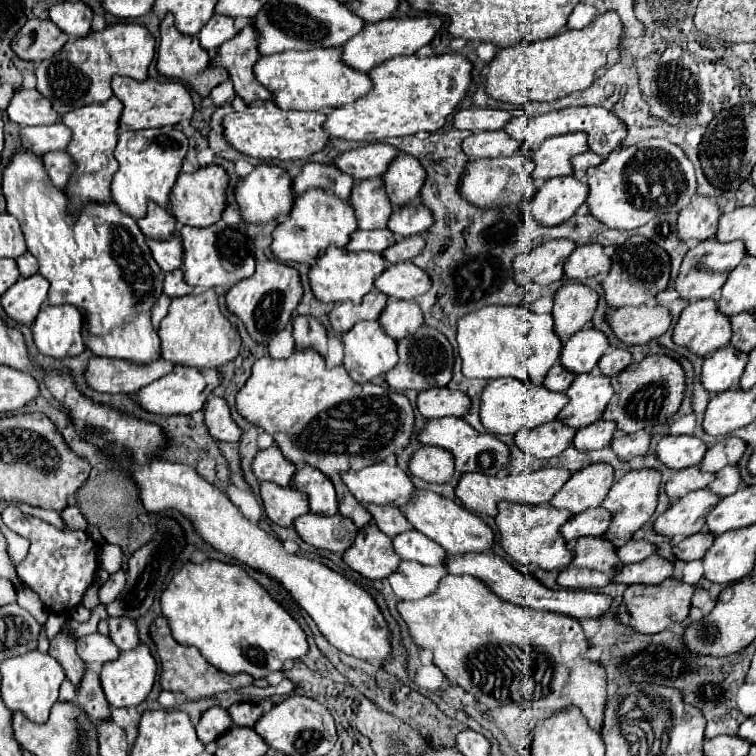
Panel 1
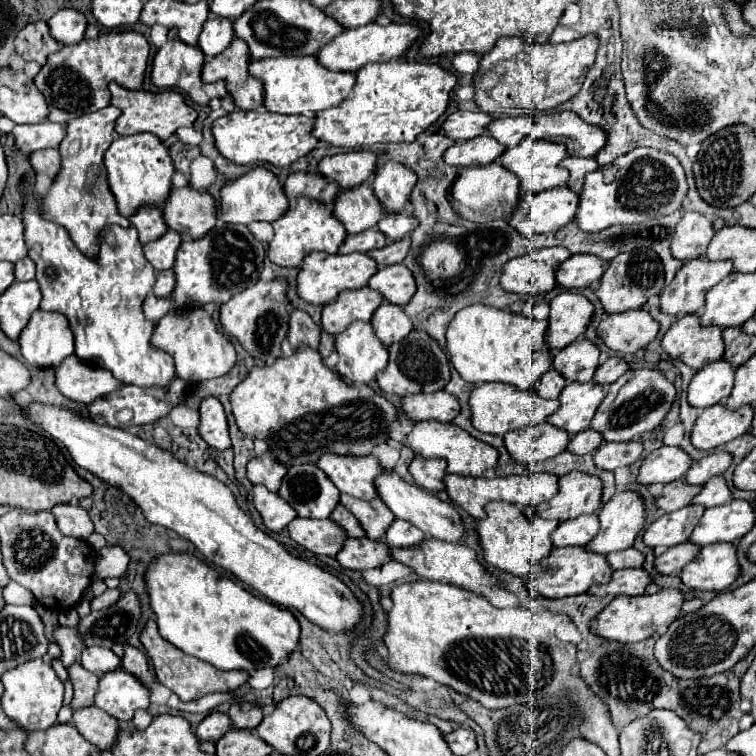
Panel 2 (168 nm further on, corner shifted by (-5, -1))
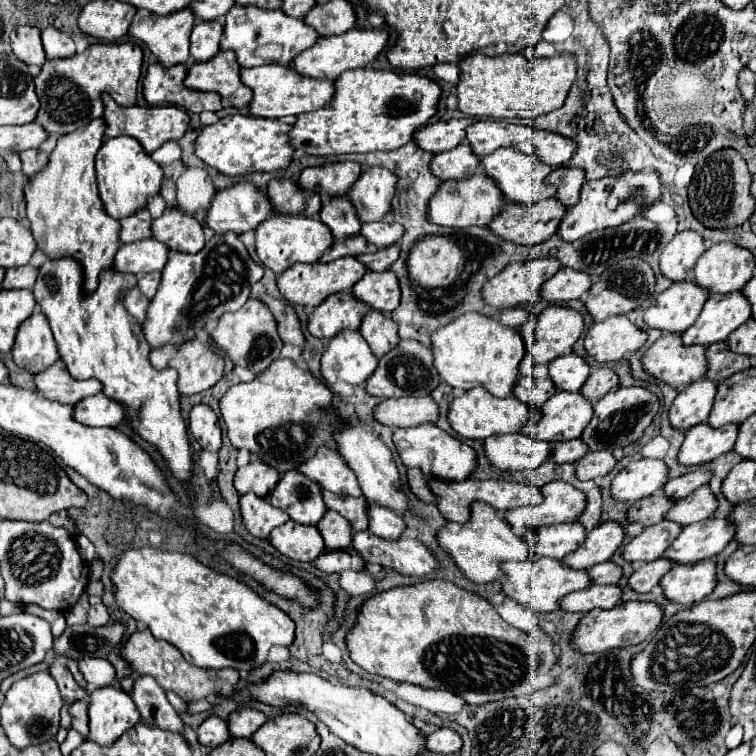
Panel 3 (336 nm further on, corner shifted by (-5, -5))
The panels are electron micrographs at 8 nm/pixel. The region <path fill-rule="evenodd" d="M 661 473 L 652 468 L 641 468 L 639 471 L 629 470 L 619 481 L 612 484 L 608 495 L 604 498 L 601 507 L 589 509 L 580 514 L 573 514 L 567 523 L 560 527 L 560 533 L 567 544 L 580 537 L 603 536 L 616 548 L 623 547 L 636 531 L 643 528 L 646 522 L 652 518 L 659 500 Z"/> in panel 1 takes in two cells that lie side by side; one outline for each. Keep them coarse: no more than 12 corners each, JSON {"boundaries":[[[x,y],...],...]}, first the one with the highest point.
{"boundaries":[[[629,470],[601,506],[616,548],[652,518],[661,473]],[[603,507],[573,514],[560,527],[567,544],[604,536],[611,516]]]}

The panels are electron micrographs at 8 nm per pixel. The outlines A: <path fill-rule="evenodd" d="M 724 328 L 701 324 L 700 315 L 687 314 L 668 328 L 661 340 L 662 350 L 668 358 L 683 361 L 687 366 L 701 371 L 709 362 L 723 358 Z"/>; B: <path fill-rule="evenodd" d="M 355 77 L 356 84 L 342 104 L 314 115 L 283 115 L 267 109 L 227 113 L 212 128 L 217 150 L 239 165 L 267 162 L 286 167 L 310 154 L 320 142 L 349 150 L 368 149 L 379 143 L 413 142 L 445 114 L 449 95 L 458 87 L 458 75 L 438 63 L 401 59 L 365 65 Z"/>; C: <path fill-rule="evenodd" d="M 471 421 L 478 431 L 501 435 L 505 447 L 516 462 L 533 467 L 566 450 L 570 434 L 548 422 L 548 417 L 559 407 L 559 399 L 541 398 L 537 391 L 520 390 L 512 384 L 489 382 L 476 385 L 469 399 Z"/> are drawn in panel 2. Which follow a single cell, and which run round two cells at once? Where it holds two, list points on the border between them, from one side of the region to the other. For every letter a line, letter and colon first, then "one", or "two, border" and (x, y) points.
A: one
B: two, border (315, 115), (312, 132), (321, 141)
C: two, border (547, 421), (525, 425), (507, 431), (502, 436)

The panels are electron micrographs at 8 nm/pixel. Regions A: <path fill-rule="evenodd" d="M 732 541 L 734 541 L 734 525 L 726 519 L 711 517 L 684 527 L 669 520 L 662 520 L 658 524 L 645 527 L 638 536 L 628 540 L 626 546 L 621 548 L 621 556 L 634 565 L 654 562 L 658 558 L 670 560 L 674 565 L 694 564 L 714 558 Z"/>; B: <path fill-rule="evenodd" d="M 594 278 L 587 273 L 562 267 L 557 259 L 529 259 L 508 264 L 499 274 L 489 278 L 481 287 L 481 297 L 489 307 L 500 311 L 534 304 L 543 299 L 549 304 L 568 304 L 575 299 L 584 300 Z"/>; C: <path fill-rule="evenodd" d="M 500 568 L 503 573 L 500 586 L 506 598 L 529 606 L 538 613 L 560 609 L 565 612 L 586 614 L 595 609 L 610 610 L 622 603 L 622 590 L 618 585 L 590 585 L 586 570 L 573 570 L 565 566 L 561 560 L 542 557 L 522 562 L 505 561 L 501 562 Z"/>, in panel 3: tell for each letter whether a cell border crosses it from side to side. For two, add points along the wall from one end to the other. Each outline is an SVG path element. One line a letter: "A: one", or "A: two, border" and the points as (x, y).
A: two, border (682, 527), (664, 550), (662, 557)
B: two, border (561, 266), (540, 286), (540, 298)
C: two, border (590, 587), (571, 591), (560, 601), (559, 608)

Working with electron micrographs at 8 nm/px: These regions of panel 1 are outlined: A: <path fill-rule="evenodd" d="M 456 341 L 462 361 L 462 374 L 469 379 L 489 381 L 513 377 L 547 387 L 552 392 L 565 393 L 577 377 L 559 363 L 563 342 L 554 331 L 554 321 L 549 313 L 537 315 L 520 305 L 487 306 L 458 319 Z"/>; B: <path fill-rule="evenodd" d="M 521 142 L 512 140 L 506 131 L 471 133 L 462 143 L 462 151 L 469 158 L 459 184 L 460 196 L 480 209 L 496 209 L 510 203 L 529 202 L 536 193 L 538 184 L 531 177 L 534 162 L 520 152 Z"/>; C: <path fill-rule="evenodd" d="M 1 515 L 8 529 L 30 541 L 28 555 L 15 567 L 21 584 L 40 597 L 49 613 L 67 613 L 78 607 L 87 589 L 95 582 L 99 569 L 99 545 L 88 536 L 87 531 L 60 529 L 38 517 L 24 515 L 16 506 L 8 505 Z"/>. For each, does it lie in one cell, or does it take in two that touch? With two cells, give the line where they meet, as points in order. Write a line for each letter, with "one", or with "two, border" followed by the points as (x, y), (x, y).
A: two, border (558, 362), (545, 374), (542, 382), (543, 385)
B: two, border (520, 152), (506, 156), (469, 160)
C: one

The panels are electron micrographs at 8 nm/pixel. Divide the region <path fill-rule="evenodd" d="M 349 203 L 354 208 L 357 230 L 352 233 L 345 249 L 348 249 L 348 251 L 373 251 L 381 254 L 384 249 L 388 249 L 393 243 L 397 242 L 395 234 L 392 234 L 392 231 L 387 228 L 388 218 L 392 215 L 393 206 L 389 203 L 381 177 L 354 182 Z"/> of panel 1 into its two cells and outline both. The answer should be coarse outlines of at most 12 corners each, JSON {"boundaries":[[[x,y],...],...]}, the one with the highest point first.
{"boundaries":[[[381,177],[354,182],[357,229],[387,228],[393,206]],[[388,228],[357,229],[345,249],[381,254],[396,242]]]}

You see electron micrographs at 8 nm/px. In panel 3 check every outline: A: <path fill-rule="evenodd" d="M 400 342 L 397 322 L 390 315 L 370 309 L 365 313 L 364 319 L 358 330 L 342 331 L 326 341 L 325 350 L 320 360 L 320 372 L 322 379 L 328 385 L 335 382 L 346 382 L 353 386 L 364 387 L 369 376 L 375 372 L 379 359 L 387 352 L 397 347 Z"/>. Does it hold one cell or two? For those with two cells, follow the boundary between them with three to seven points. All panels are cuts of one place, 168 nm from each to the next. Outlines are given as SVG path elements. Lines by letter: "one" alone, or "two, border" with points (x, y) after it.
A: two, border (358, 330), (369, 350), (378, 359)

